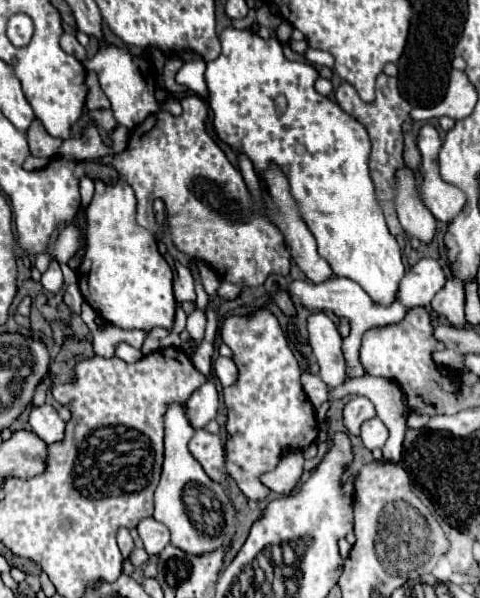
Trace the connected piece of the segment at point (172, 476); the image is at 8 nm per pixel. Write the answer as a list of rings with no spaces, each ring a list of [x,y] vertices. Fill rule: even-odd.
[[[173,403],[165,415],[165,463],[155,491],[153,517],[169,527],[171,545],[179,547],[187,555],[205,555],[231,541],[235,533],[237,509],[233,507],[225,489],[209,479],[199,461],[191,455],[187,443],[193,433],[193,427],[189,427],[189,421],[185,419],[185,407]],[[215,501],[219,501],[219,505],[215,505]]]

